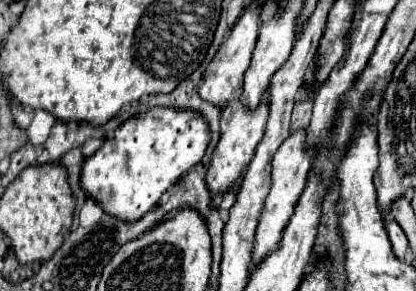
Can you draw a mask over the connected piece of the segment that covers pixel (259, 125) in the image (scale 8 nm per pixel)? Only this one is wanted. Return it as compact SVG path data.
M263 99L253 111L243 107L241 101L231 101L231 103L227 103L223 107L221 139L219 139L215 151L213 151L211 167L209 167L209 173L207 173L207 187L211 189L213 195L227 191L231 187L231 183L235 183L235 181L239 181L243 177L245 167L249 165L249 161L255 155L257 143L263 139L267 115L269 115L269 101L267 99Z

